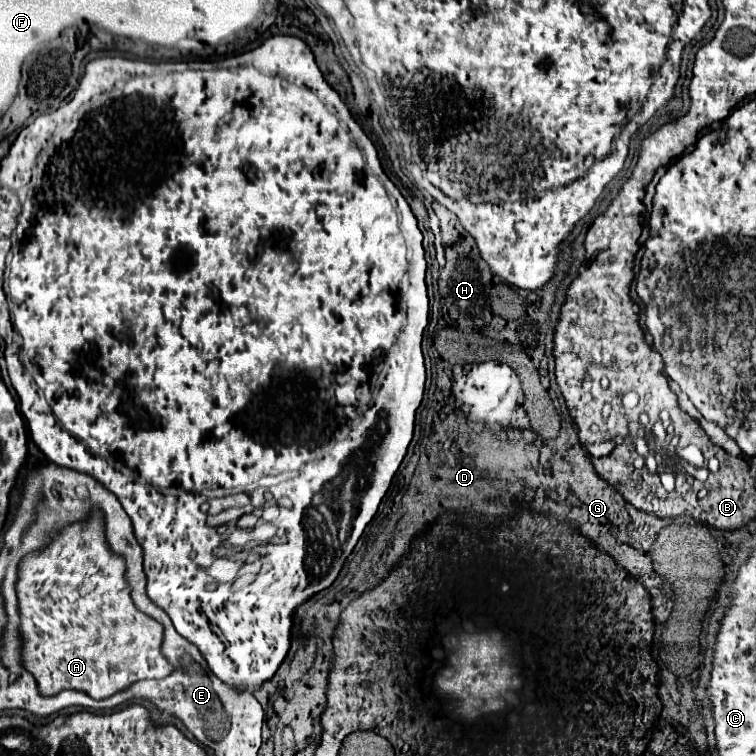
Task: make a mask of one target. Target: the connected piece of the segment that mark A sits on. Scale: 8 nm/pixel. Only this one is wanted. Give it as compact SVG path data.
M94 507L88 519L70 523L38 551L22 557L16 581L22 637L22 667L34 675L40 695L56 695L64 689L84 691L92 699L106 699L142 679L164 679L174 667L162 655L162 625L138 611L130 597L124 557L110 551L104 535L104 513Z

